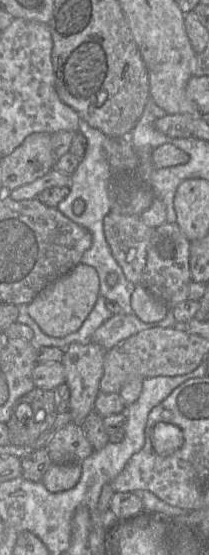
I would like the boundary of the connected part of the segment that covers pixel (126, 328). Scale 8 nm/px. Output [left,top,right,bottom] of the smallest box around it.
[90,309,176,351]

